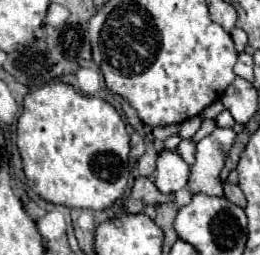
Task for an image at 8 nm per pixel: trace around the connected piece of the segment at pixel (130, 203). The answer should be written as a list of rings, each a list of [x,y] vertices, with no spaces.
[[[136,177],[132,193],[124,201],[124,205],[130,213],[138,213],[144,203],[158,205],[158,203],[170,203],[170,201],[174,201],[174,193],[162,193],[148,177]]]

